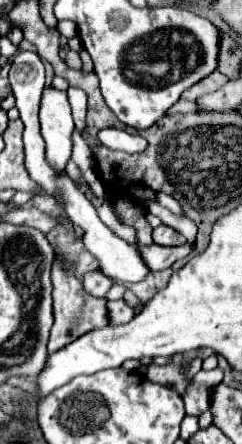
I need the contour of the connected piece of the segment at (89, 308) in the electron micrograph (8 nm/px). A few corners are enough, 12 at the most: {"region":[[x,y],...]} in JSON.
{"region":[[55,260],[47,354],[107,326],[105,298]]}

